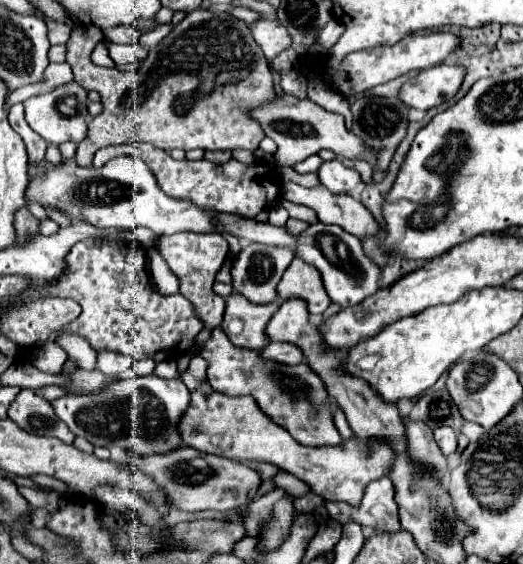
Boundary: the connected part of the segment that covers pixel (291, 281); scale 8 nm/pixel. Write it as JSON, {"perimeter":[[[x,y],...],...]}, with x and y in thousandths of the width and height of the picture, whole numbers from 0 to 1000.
{"perimeter":[[[568,456],[556,463],[553,477],[545,480],[537,502],[530,505],[530,516],[537,530],[553,530],[553,527],[583,530],[591,541],[591,555],[618,555],[633,541],[633,530],[621,520],[621,505],[606,477],[598,477],[598,470]]]}

